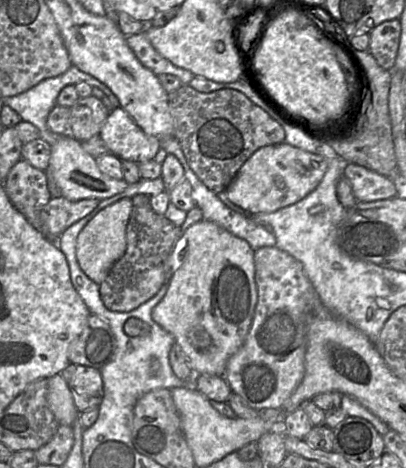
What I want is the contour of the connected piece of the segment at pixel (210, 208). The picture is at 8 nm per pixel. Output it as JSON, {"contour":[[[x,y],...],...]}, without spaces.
{"contour":[[[174,137],[158,138],[160,140],[161,148],[163,148],[168,154],[174,155],[181,163],[184,169],[184,178],[189,181],[192,187],[192,199],[195,202],[195,207],[198,207],[202,211],[203,220],[213,222],[218,226],[226,229],[228,232],[237,236],[249,243],[252,249],[256,250],[262,247],[275,246],[276,239],[273,232],[264,225],[256,223],[250,215],[254,214],[242,214],[238,213],[229,207],[227,207],[210,189],[208,189],[202,181],[196,176],[193,170],[190,168],[183,150]]]}

